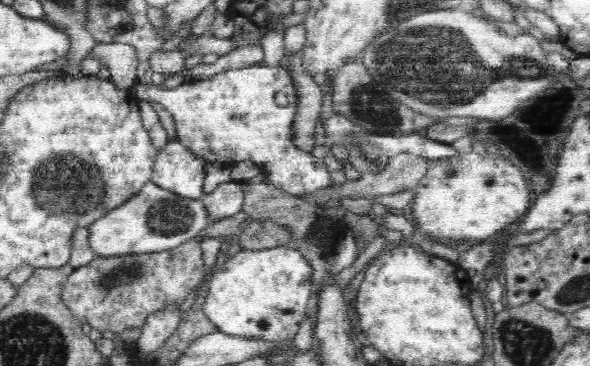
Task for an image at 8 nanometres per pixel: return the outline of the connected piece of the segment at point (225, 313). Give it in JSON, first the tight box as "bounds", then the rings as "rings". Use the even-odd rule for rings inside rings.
{"bounds":[203,247,313,345],"rings":[[[296,247],[242,250],[220,260],[213,270],[203,312],[225,334],[283,340],[290,345],[307,312],[313,272],[310,261]]]}

